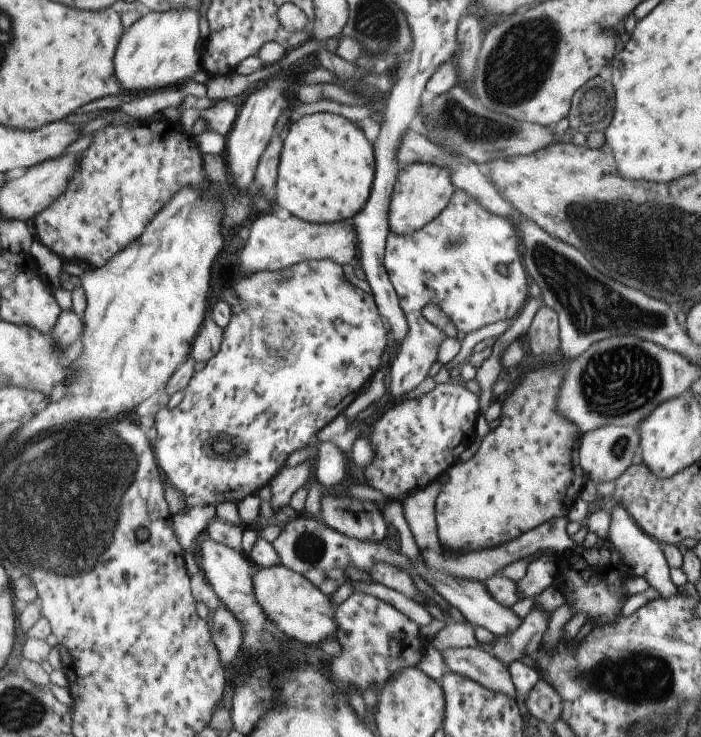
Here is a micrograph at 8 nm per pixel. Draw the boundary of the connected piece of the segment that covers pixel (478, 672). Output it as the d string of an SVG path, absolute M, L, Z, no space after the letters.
M473 647L441 652L449 670L470 678L493 692L517 698L517 687L512 674L509 674L508 664L501 662L493 653Z

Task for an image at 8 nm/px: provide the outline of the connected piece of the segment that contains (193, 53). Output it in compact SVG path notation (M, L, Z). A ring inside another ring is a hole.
M186 5L181 9L164 13L149 11L143 15L141 20L138 20L129 30L125 30L115 55L115 74L124 92L144 95L154 90L159 92L169 88L176 89L177 86L193 78L202 70L202 47L199 34L201 34L201 24L199 24L197 10L192 6Z

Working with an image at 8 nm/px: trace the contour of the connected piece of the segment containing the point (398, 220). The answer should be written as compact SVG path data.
M413 163L399 171L390 204L390 228L399 234L413 234L426 227L449 206L455 191L452 170L436 164Z

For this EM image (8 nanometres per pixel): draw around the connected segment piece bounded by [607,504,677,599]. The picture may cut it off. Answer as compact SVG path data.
M620 504L612 507L607 542L611 543L612 547L620 554L627 574L641 576L649 587L657 591L660 598L669 598L669 596L677 593L677 586L671 582L668 564L660 544L646 535Z

